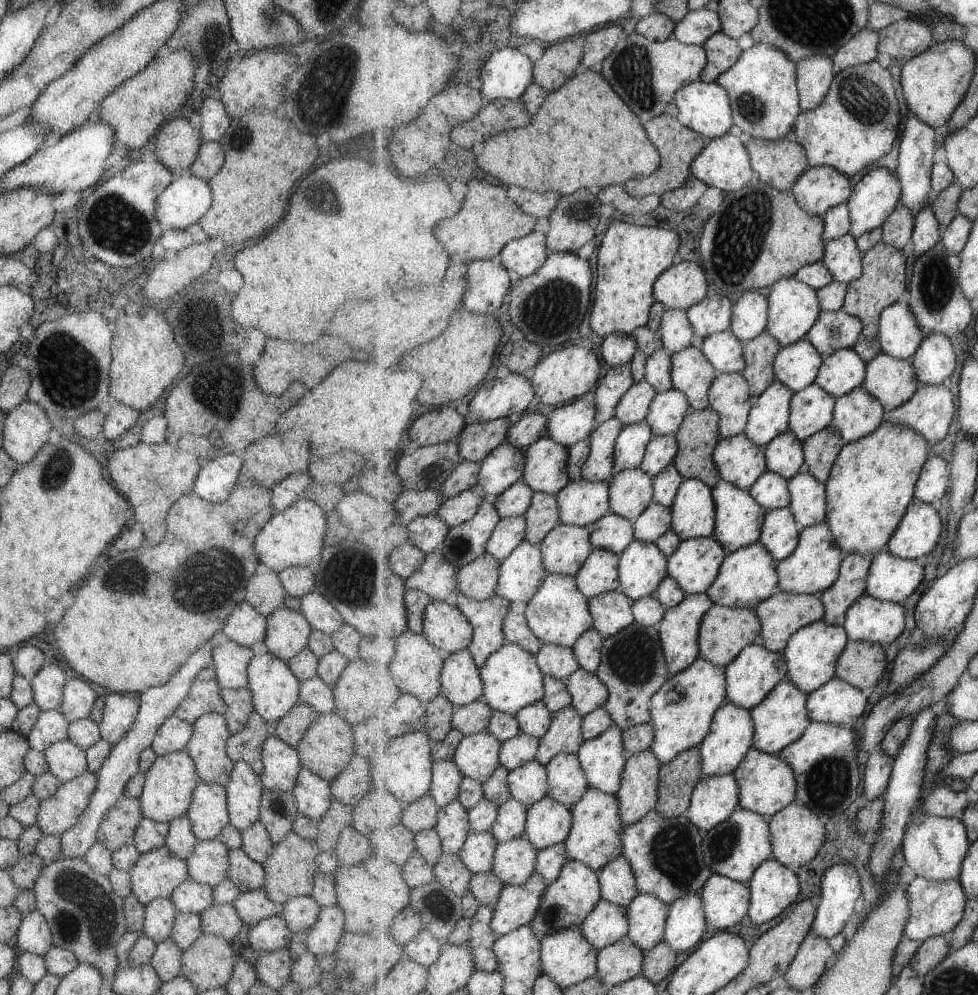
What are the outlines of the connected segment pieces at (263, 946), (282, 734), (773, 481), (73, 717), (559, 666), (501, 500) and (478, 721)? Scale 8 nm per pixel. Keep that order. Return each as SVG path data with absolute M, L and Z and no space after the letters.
M279 915L264 918L253 926L245 927L243 934L246 936L249 946L257 954L263 951L285 949L293 936Z
M299 701L287 711L275 724L270 727L270 734L275 735L281 742L294 746L301 740L307 727L320 714L308 704Z
M768 470L759 478L750 489L750 493L767 510L782 509L792 504L788 479L773 471Z
M82 677L71 678L63 685L58 709L70 723L87 717L96 698L91 685L84 682Z
M545 643L536 657L544 674L554 676L559 680L567 681L574 672L581 668L573 647Z
M521 479L495 498L494 501L502 518L523 517L531 508L533 495L532 487L524 479Z
M483 699L471 704L457 707L452 723L455 729L461 730L464 735L487 732L491 724L494 710Z

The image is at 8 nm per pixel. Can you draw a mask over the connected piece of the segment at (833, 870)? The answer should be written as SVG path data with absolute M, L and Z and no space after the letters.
M837 864L825 871L822 893L818 897L813 930L829 939L841 934L849 918L856 913L857 900L863 894L861 878L855 866Z

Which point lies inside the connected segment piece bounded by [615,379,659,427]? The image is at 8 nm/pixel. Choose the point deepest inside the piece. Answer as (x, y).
(634, 407)

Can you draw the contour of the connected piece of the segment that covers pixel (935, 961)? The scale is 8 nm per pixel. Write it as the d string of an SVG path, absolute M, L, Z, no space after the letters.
M936 936L928 938L919 947L910 966L917 971L917 974L924 978L932 970L935 970L950 955L951 951L952 948L948 937Z

